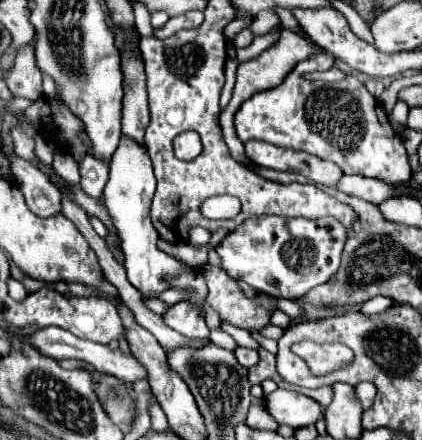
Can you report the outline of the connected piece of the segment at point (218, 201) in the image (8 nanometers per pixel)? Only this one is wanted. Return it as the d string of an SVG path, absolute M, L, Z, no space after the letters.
M220 195L208 198L202 204L202 214L206 218L232 218L240 213L240 201L230 195Z

